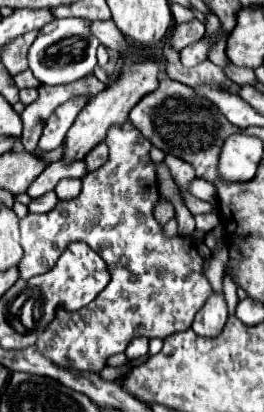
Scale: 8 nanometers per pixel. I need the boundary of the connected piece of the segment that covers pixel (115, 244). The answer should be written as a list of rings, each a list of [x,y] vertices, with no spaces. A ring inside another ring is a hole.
[[[124,122],[122,126],[112,126],[104,142],[110,150],[110,156],[98,170],[88,172],[86,178],[82,178],[82,192],[76,198],[60,202],[60,210],[54,208],[48,214],[28,214],[20,220],[24,248],[24,258],[18,264],[20,278],[28,280],[40,272],[50,270],[56,258],[66,250],[72,240],[88,240],[88,246],[98,252],[98,256],[104,258],[108,266],[110,282],[104,292],[100,292],[96,300],[92,300],[92,304],[84,306],[78,312],[60,310],[36,342],[38,352],[42,352],[54,364],[88,372],[100,372],[106,366],[106,360],[118,352],[124,352],[130,340],[136,336],[166,338],[174,332],[188,330],[192,326],[194,314],[204,306],[206,298],[212,294],[212,286],[202,274],[204,260],[196,252],[196,244],[192,242],[192,238],[166,238],[162,234],[162,226],[152,214],[154,206],[160,200],[156,166],[150,160],[152,144],[130,122]]]

